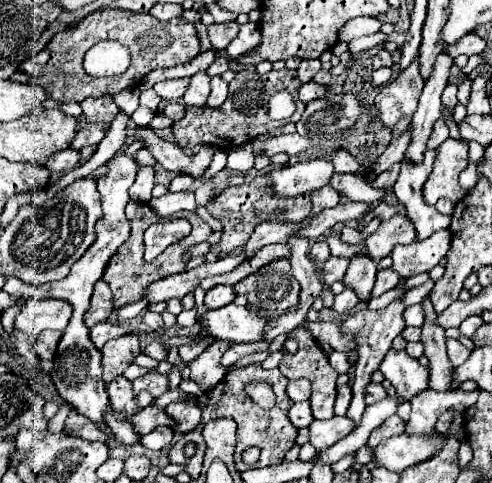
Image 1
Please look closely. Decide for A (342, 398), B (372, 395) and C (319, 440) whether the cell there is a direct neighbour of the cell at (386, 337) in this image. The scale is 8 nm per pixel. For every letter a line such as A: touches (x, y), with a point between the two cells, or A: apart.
A: touches (351, 399)
B: touches (364, 393)
C: touches (351, 419)

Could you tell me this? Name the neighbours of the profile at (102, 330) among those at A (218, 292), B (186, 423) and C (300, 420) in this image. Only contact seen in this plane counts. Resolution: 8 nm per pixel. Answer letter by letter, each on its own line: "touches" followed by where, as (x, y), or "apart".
A: apart
B: apart
C: apart

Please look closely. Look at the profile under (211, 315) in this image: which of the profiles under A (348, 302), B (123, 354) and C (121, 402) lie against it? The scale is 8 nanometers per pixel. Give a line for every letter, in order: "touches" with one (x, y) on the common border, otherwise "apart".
A: apart
B: apart
C: apart

